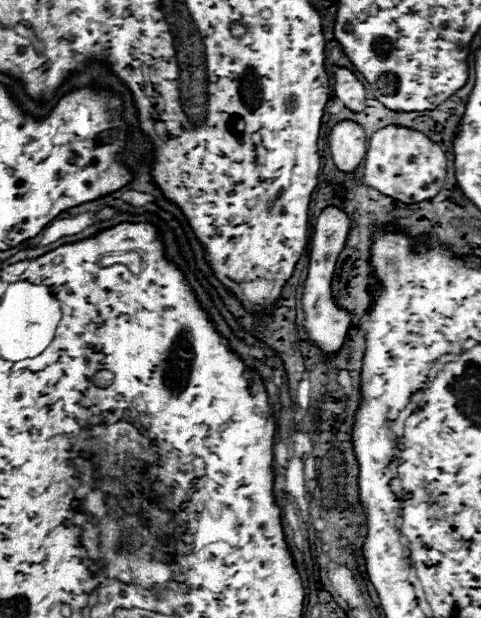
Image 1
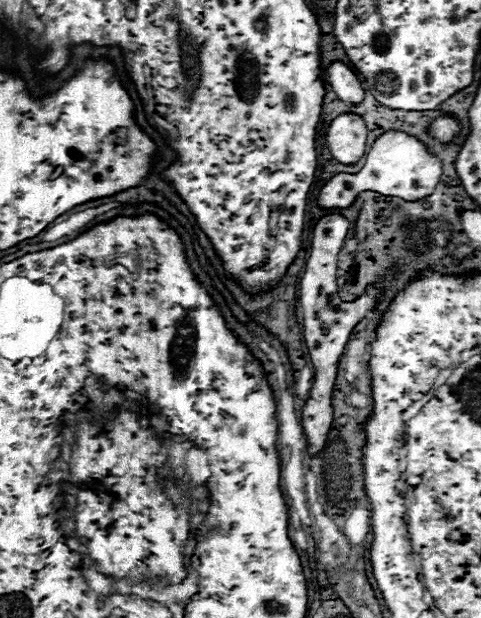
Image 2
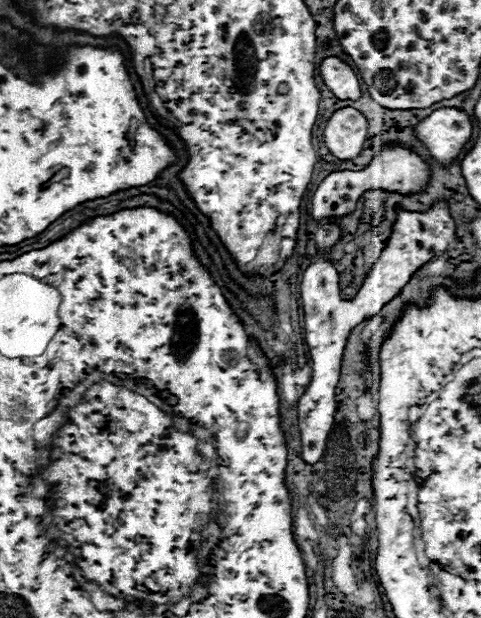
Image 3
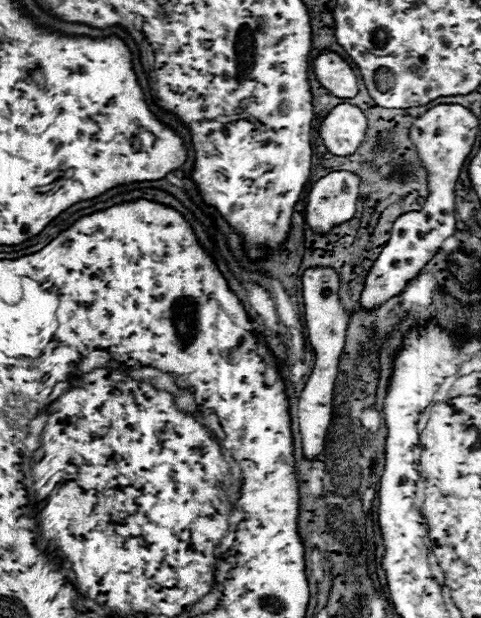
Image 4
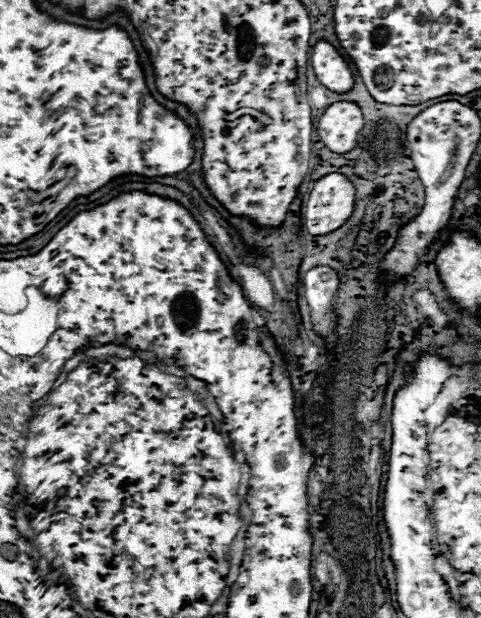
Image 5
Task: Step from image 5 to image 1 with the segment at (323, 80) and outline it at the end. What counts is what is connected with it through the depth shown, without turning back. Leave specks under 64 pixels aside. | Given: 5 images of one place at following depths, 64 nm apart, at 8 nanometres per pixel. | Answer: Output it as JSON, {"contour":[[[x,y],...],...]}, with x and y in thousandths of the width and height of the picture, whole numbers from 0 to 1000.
{"contour":[[[694,110],[694,152],[699,159],[728,178],[736,181],[753,181],[757,178],[757,165],[761,165],[761,146],[753,139],[753,133],[736,123],[736,117],[728,117],[723,110]]]}

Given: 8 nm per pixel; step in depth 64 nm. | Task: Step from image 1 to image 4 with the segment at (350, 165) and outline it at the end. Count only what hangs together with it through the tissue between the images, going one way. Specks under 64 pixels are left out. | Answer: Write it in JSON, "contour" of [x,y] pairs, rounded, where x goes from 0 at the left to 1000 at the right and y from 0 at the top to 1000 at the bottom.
{"contour":[[[703,168],[669,194],[665,220],[682,246],[699,252],[723,252],[748,236],[761,204],[761,188],[744,172]]]}

